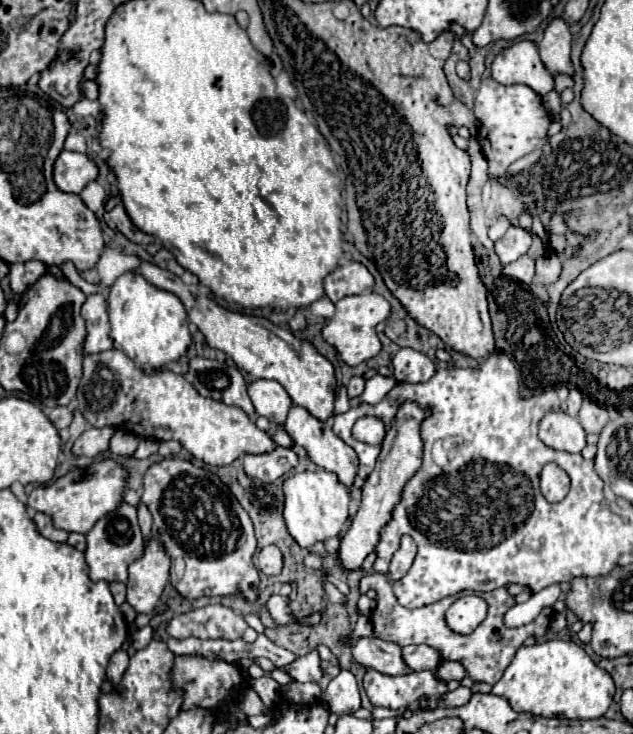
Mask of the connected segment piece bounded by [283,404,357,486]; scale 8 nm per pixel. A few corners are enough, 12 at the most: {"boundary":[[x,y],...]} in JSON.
{"boundary":[[293,404],[283,430],[353,486],[357,454],[329,422]]}

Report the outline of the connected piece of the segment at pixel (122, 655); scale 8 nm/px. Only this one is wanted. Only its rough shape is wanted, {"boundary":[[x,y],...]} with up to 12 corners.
{"boundary":[[117,650],[107,666],[107,678],[119,686],[129,656],[125,650]]}

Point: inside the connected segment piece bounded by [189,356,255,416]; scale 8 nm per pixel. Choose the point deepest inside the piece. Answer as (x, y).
(213, 379)

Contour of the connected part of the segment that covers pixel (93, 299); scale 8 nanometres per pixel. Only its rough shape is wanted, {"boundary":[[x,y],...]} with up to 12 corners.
{"boundary":[[91,294],[81,310],[87,322],[85,354],[113,348],[107,304]]}

